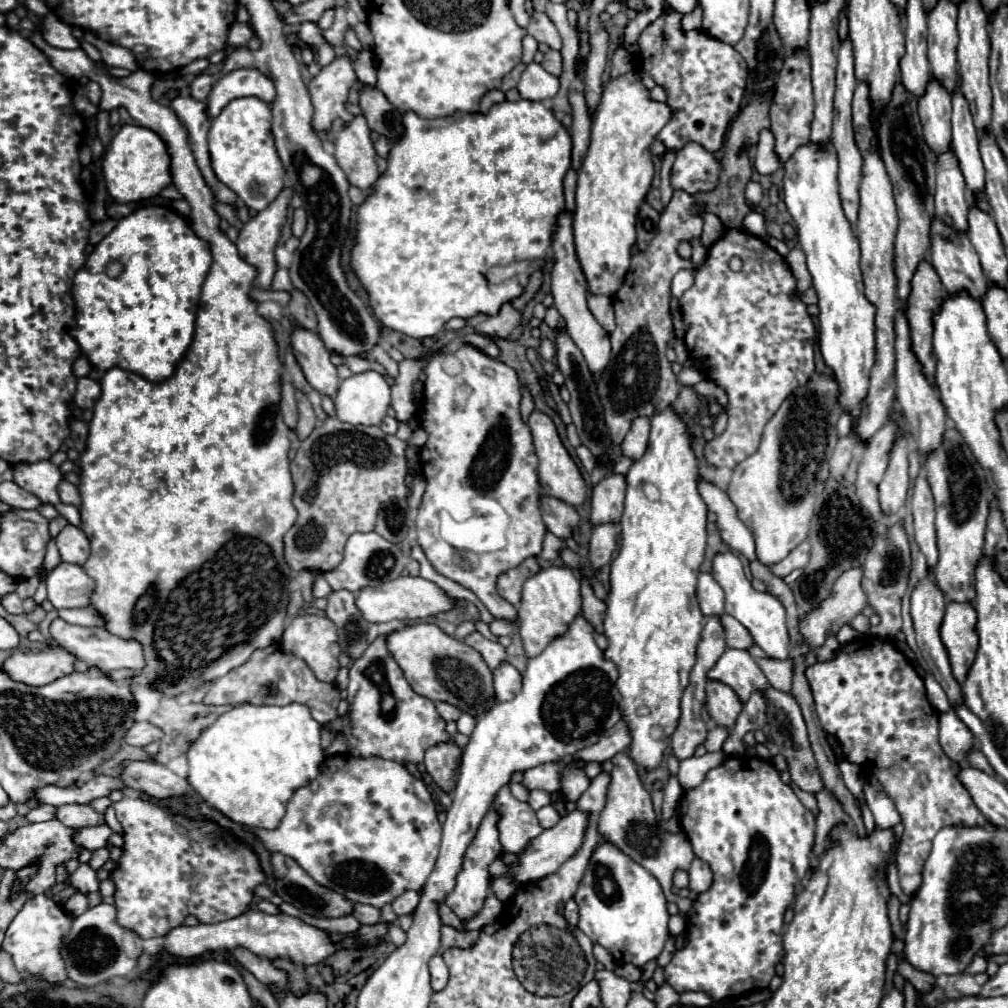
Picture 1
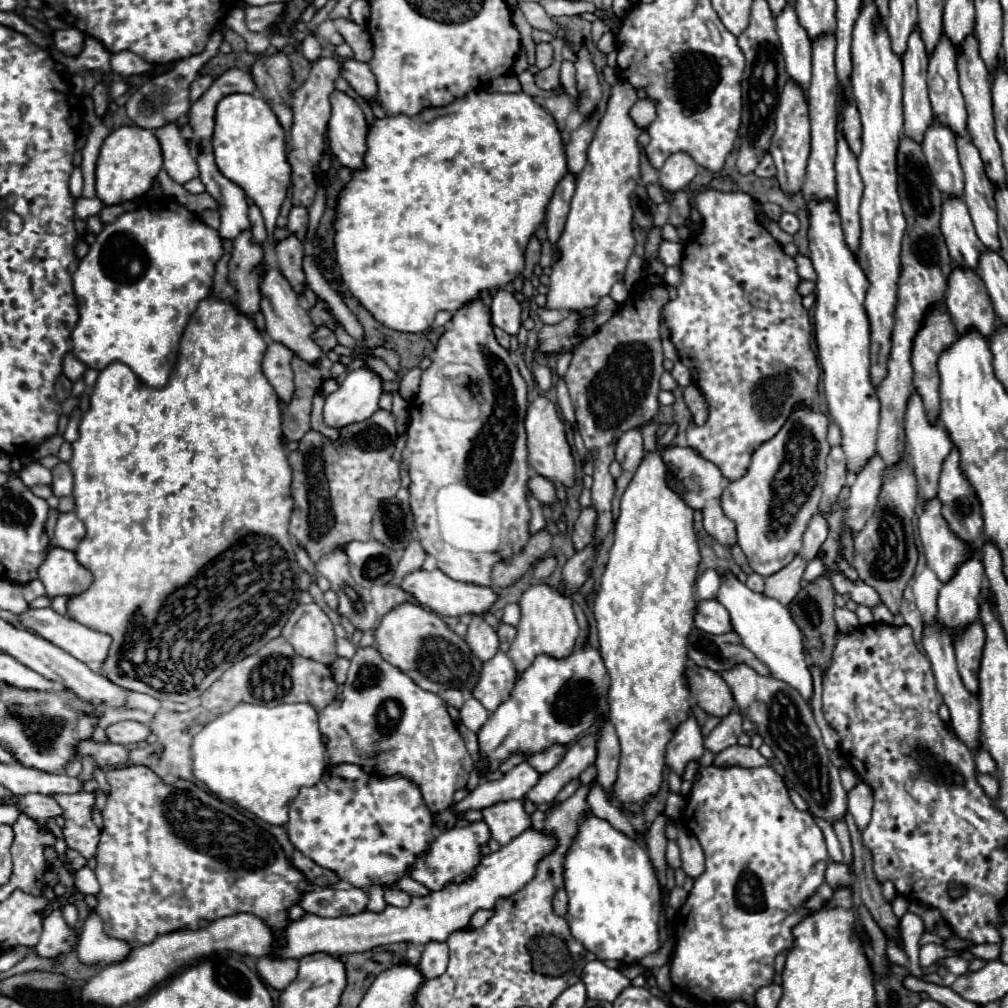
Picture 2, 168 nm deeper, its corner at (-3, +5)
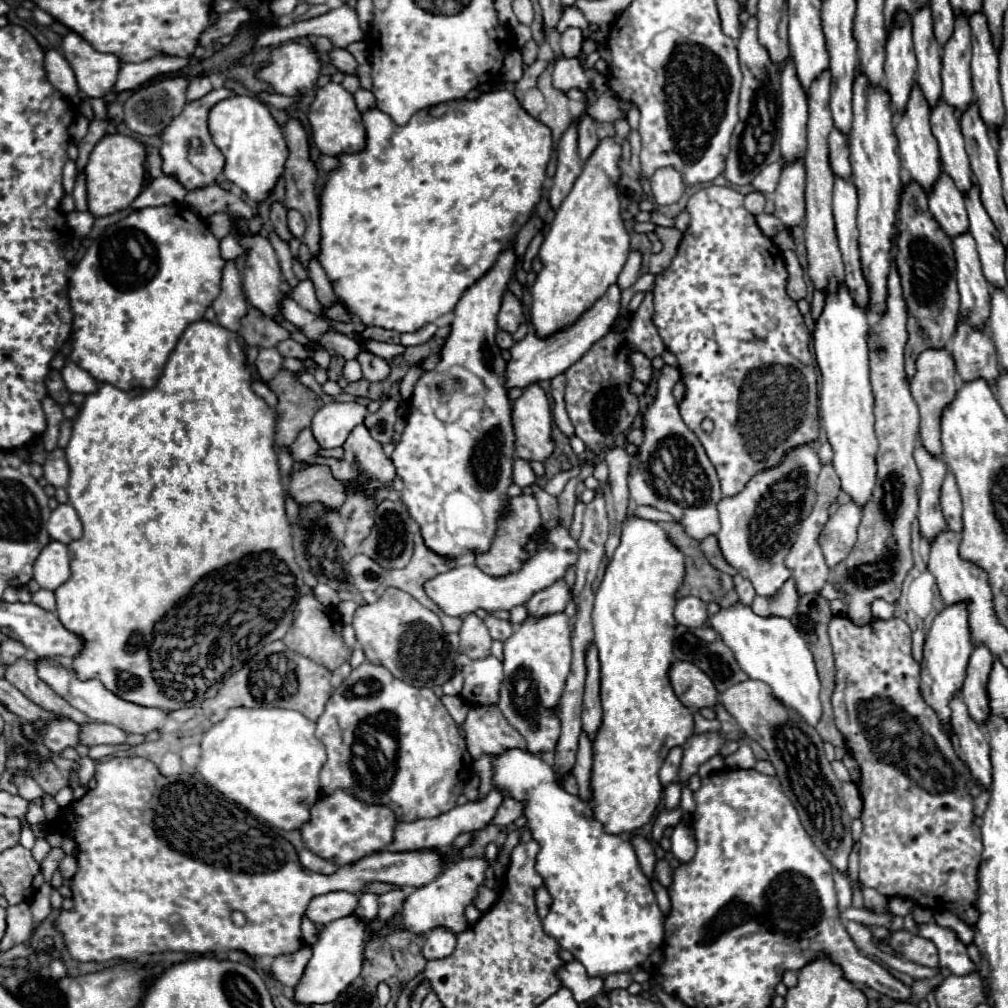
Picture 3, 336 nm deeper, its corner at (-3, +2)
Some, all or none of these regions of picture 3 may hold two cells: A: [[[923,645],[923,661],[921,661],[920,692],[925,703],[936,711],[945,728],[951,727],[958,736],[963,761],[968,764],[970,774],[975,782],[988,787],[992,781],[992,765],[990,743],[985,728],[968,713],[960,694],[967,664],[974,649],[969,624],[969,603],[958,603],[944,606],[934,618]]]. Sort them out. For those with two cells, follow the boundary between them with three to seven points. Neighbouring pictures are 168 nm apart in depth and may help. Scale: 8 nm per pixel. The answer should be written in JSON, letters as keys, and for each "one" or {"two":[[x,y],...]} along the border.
{"A":{"two":[[959,693],[948,702],[950,710],[948,723],[950,726]]}}

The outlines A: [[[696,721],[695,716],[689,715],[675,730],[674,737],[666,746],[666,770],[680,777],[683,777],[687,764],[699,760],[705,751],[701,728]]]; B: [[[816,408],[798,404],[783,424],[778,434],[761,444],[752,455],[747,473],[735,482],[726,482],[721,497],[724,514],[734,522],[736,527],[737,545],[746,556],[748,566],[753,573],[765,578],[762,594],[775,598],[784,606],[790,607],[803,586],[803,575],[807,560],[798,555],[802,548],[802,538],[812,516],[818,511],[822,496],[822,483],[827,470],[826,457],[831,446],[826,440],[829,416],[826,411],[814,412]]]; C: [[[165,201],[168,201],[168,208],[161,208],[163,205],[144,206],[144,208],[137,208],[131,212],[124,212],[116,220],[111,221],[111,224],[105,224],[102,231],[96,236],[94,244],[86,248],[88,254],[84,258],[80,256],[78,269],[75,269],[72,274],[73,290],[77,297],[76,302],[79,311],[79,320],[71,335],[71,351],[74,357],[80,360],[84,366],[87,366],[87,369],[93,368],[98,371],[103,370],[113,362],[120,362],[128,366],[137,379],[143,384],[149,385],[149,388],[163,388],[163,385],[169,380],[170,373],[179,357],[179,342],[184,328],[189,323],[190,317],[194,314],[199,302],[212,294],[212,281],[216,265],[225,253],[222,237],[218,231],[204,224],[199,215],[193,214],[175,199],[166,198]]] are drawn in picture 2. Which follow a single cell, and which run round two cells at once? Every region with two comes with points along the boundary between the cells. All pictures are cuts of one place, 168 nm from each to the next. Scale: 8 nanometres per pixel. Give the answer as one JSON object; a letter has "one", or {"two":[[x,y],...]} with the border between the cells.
{"A":"one","B":{"two":[[797,555],[784,567],[781,567],[765,578]]},"C":"one"}

